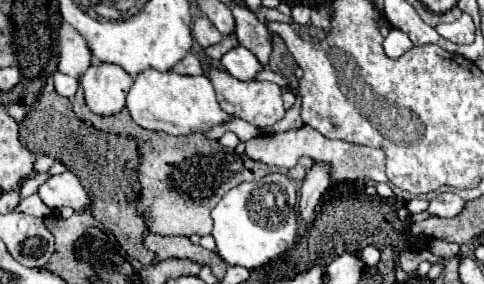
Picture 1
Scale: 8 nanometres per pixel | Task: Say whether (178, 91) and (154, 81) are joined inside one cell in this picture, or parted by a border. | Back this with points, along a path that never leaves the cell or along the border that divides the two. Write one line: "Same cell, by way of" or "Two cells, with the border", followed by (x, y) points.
Same cell, by way of (166, 89)

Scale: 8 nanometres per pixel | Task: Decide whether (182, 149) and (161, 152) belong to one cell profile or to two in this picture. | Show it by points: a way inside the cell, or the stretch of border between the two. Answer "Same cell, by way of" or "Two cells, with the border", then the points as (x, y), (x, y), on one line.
Same cell, by way of (171, 155)

